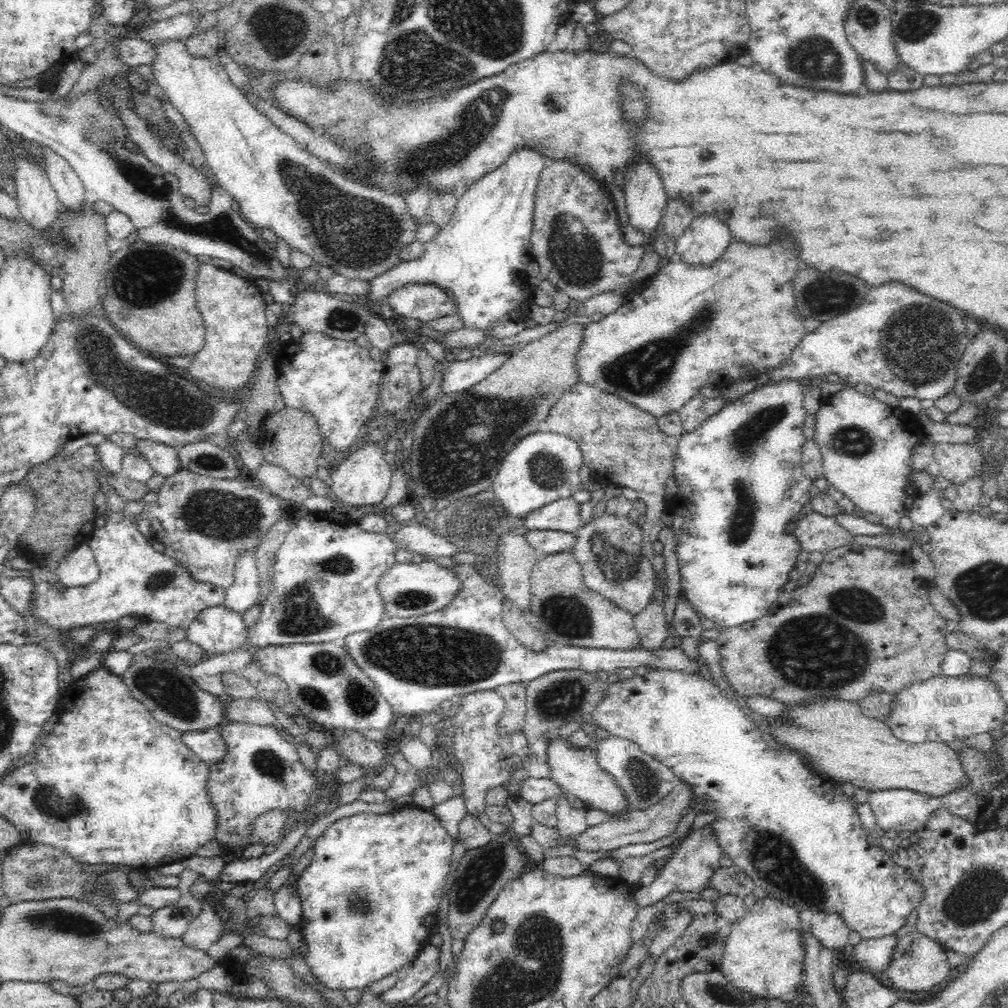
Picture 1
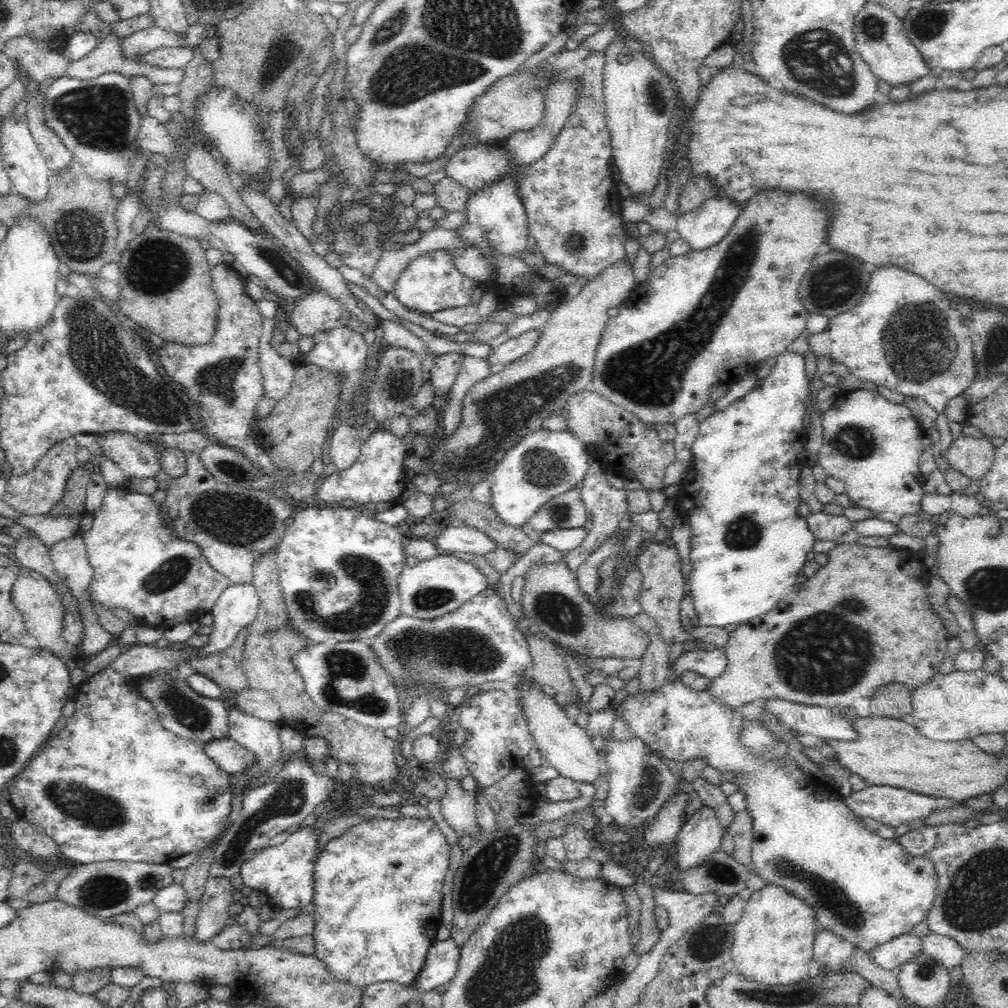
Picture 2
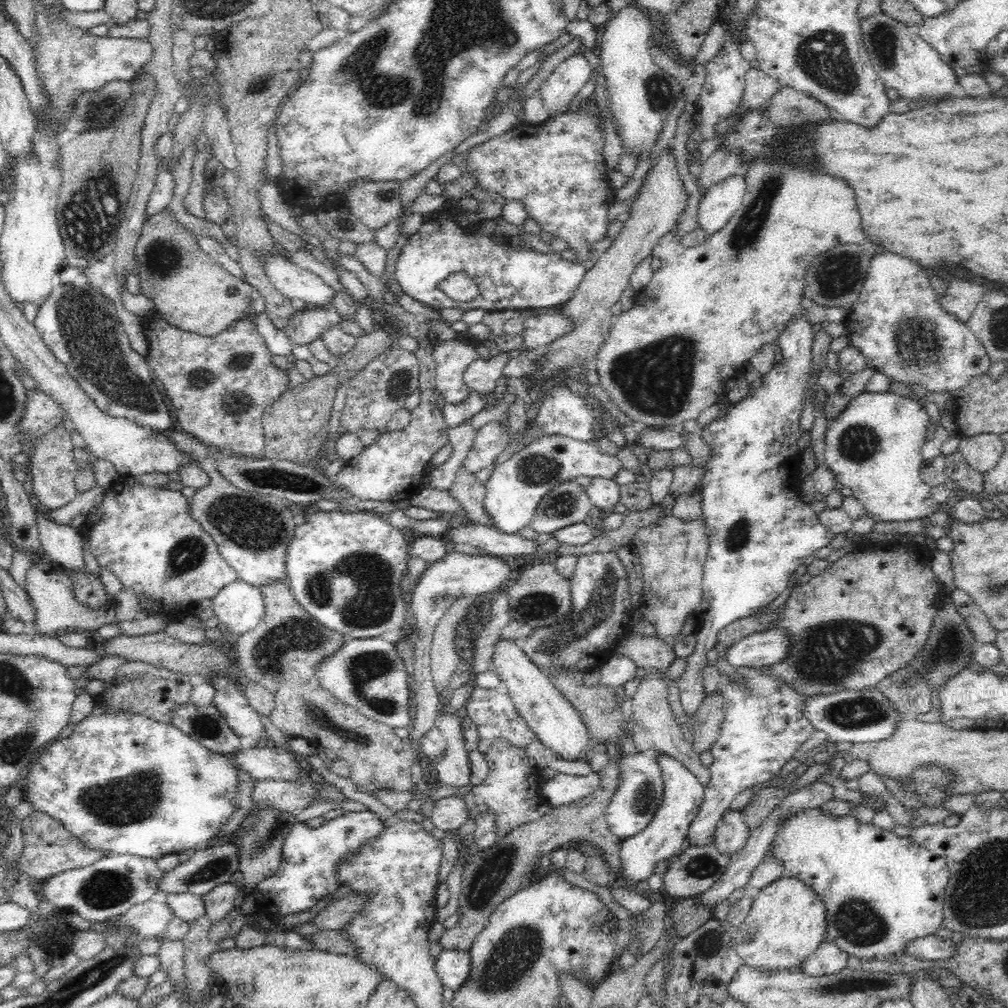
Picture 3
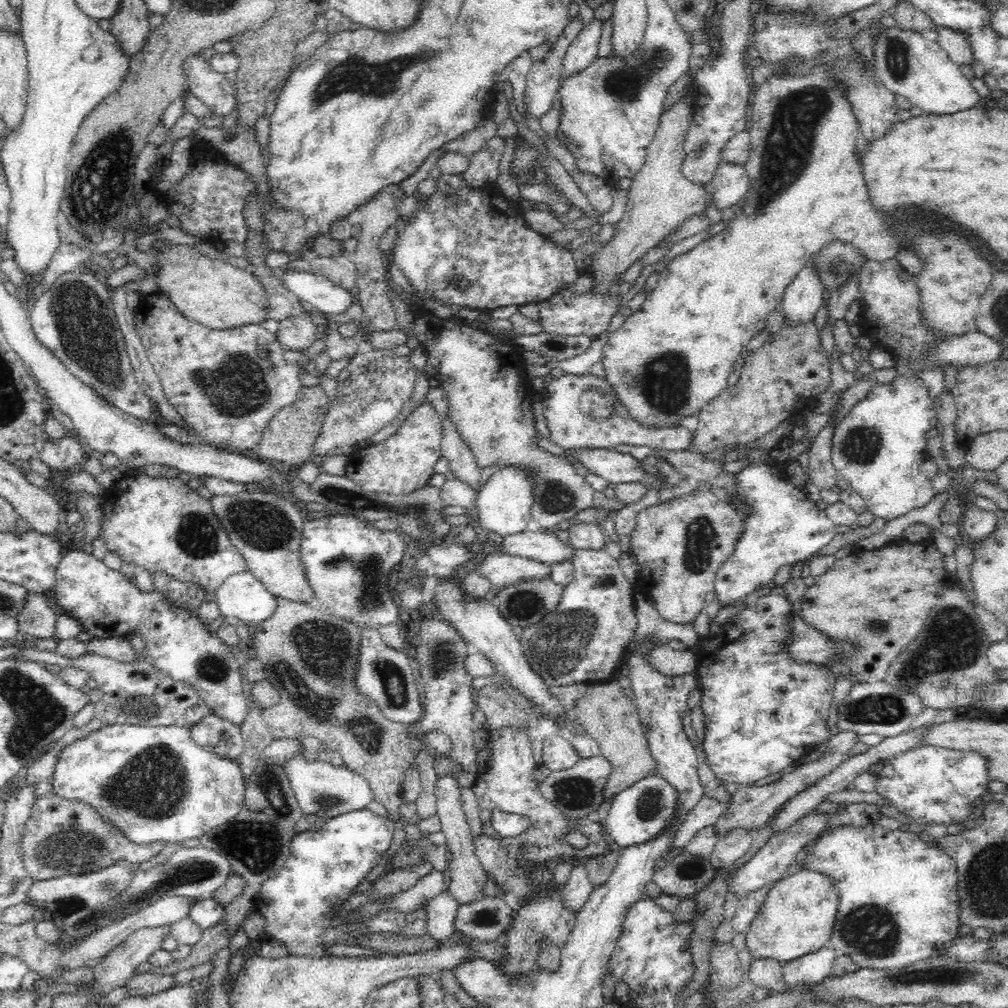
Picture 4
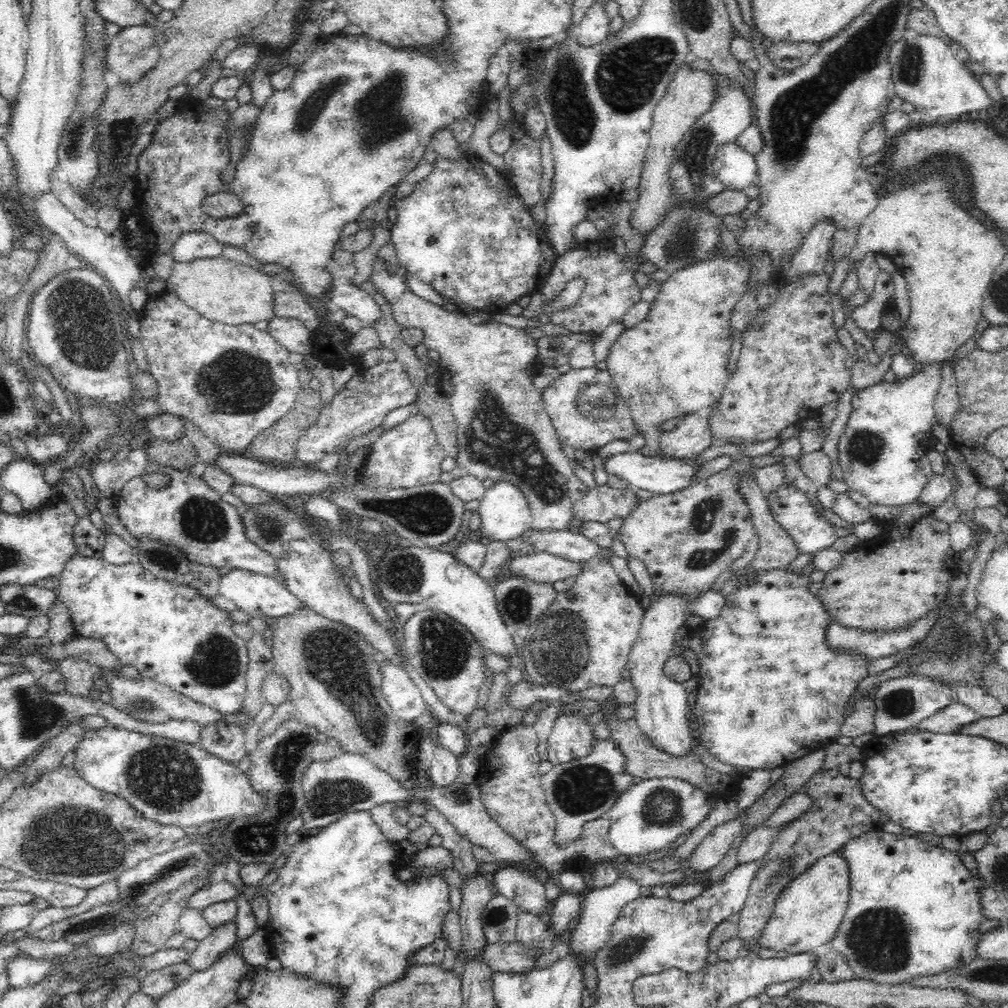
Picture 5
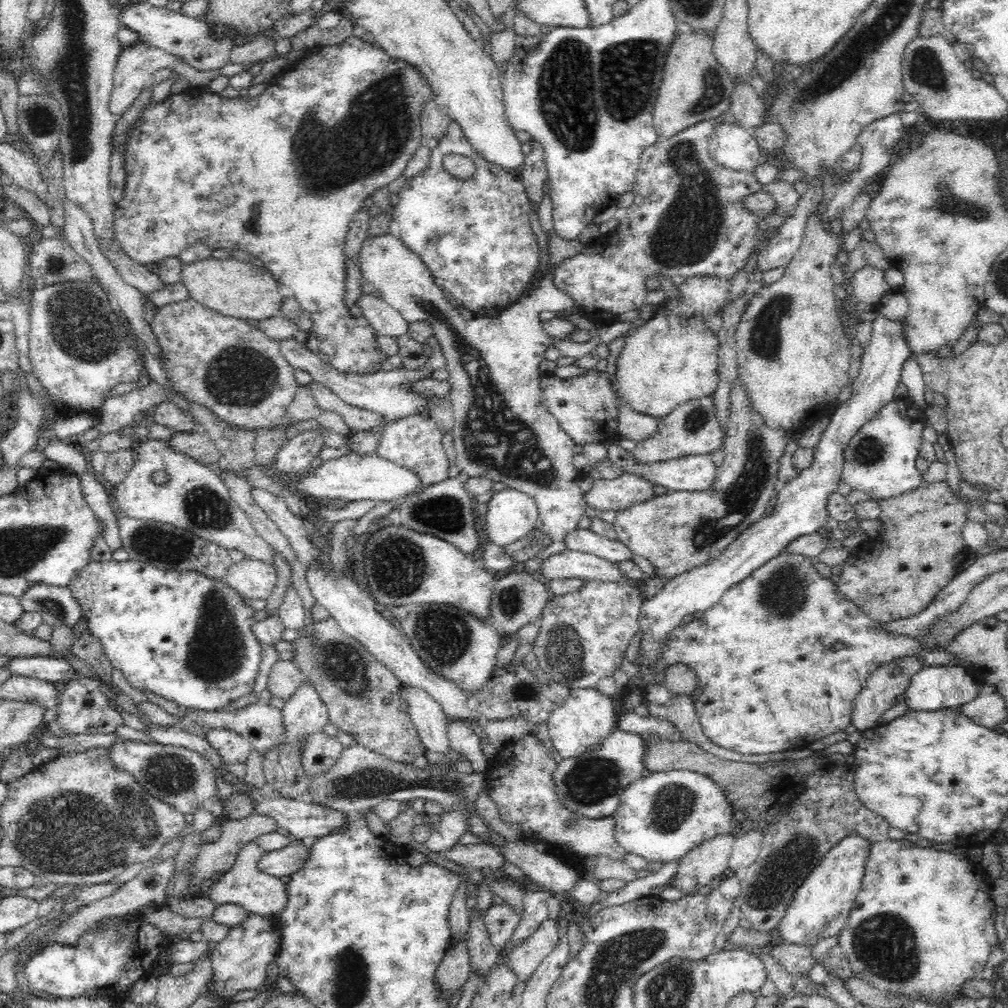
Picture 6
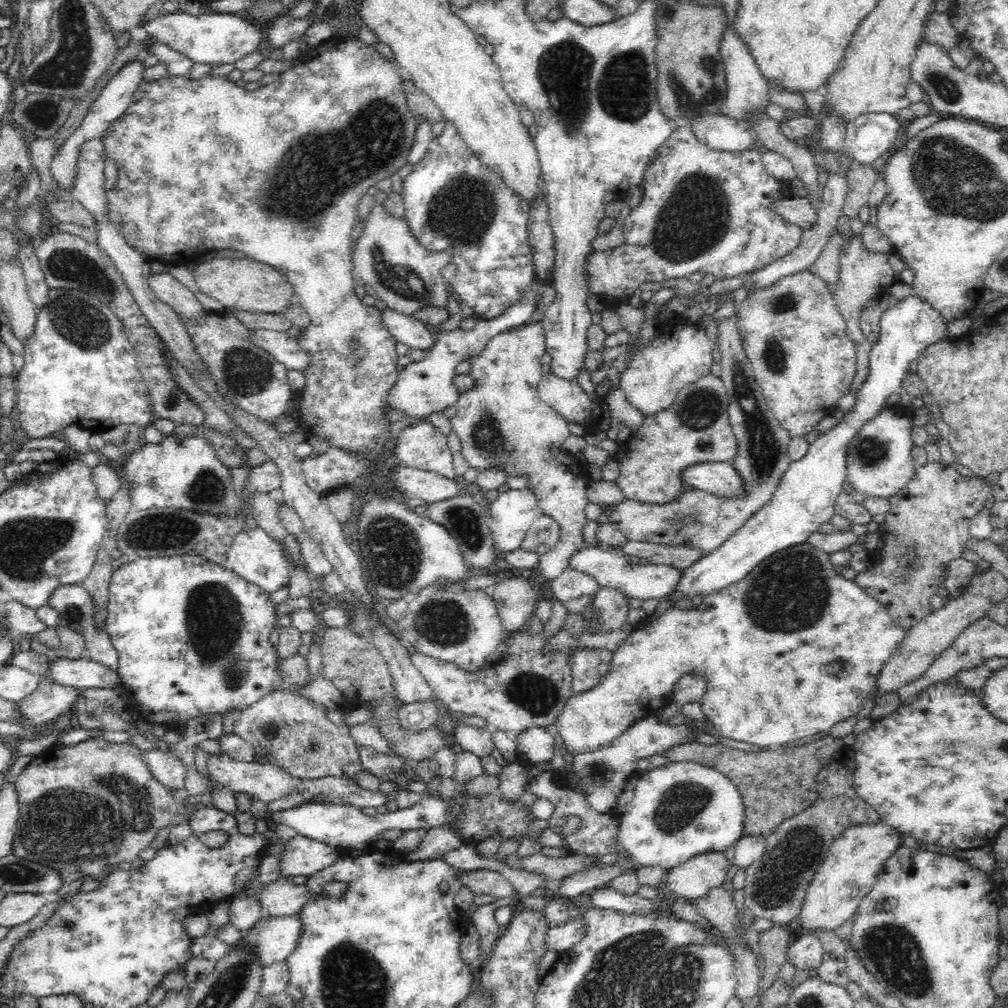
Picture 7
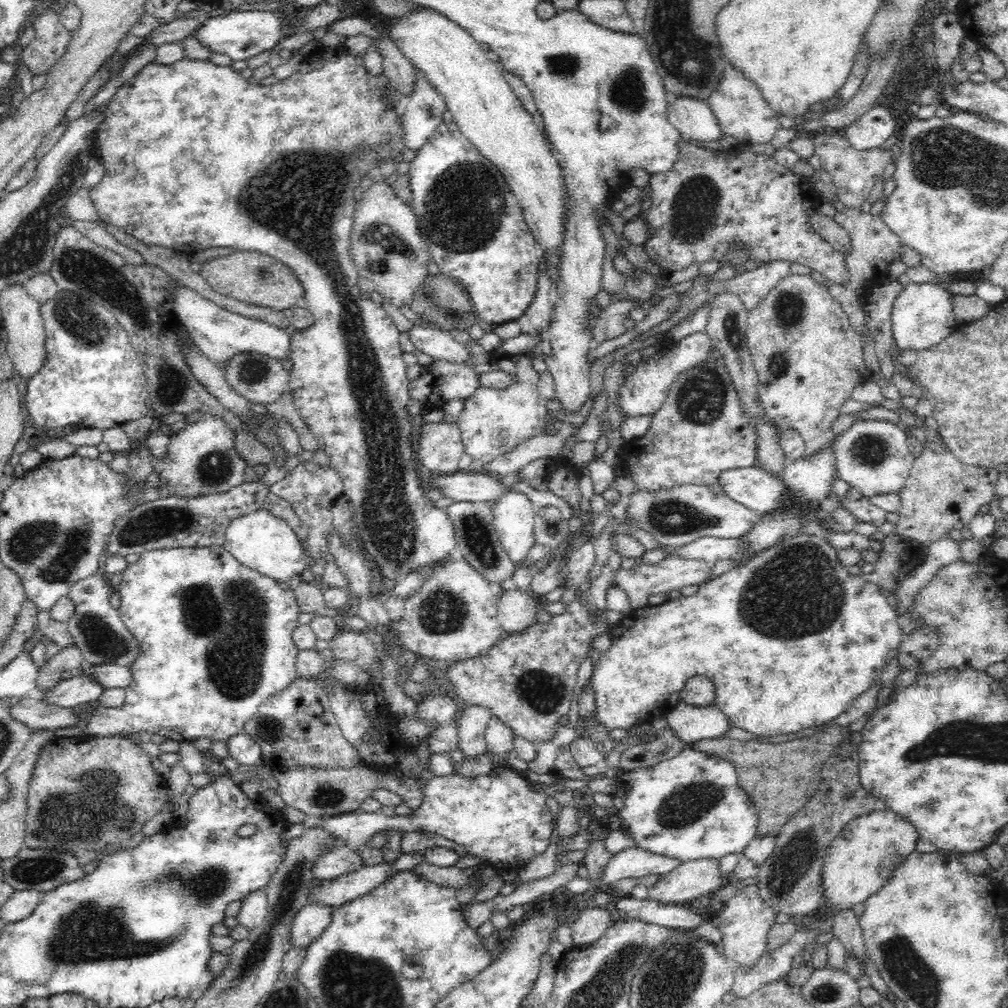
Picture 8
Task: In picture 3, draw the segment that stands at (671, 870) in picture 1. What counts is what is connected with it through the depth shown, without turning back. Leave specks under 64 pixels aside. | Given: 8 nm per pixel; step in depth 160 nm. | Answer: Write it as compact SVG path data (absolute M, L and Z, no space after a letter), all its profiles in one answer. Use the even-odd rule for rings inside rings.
M738 668L744 674L747 683L736 683L734 679L721 675L716 691L724 697L724 710L721 734L711 746L713 763L710 769L710 784L705 787L702 804L699 811L690 823L687 837L687 845L704 846L713 842L717 822L728 810L728 806L737 794L742 790L770 780L778 774L780 769L791 760L794 752L798 752L801 744L804 744L816 730L810 721L806 720L803 706L804 701L810 697L792 690L789 684L778 682L777 678L771 678L763 674L761 668Z

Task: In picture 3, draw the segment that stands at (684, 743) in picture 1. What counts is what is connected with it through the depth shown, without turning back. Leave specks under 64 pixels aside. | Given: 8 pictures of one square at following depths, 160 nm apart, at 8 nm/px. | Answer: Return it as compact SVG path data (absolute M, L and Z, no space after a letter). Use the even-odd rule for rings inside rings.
M812 807L786 817L769 850L780 859L784 876L812 885L821 896L826 909L826 940L862 961L903 954L910 941L934 935L942 928L945 890L950 878L947 862L931 850L914 844L909 837L880 829L872 822L864 823L851 814L839 817L822 813L820 807Z

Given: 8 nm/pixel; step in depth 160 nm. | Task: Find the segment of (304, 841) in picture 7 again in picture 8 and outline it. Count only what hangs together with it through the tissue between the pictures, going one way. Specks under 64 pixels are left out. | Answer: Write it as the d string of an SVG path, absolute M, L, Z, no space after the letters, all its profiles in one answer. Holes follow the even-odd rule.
M334 845L324 851L318 858L312 874L318 880L330 880L337 876L356 872L364 866L359 854L352 851L346 845Z

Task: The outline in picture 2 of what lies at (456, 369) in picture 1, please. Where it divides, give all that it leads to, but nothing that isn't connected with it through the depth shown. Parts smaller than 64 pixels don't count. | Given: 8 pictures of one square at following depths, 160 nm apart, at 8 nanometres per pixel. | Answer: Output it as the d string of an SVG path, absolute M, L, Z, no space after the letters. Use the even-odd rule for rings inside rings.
M531 329L523 332L517 337L510 338L505 343L502 343L499 347L496 347L488 356L483 359L488 361L490 368L498 370L511 362L514 362L517 358L528 354L534 346L540 336L541 329Z

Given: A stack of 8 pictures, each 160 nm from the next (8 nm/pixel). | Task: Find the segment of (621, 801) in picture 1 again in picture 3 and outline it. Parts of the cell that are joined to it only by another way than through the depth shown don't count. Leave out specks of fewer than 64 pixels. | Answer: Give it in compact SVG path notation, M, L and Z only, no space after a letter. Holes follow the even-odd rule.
M511 637L498 638L492 660L493 670L505 682L516 710L536 738L564 760L584 760L586 748L591 743L587 727L572 703L553 685L548 674L531 662L521 643Z

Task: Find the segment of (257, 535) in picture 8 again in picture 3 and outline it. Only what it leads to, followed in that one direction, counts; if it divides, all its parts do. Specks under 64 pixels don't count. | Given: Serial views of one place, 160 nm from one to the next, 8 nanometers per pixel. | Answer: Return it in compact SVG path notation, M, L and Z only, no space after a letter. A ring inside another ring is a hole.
M235 581L212 599L212 610L214 617L226 626L226 634L240 636L257 628L266 606L260 588Z

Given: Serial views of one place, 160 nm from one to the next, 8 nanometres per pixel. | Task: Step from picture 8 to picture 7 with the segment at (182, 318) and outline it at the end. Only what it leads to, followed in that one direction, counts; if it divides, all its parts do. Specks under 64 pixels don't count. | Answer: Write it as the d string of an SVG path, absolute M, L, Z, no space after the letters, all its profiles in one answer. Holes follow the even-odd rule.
M152 273L148 281L153 293L179 315L197 317L207 313L194 293L187 286L180 284L170 273ZM251 330L250 341L276 357L288 370L306 370L310 355L302 349L293 331Z

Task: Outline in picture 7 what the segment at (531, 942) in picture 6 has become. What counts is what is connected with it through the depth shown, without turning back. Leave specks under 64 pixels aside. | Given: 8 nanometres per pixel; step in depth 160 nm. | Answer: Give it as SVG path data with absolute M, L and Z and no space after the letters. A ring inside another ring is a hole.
M580 914L574 919L568 919L562 926L550 926L545 932L545 950L556 950L560 953L576 946L583 937L585 927L584 917Z

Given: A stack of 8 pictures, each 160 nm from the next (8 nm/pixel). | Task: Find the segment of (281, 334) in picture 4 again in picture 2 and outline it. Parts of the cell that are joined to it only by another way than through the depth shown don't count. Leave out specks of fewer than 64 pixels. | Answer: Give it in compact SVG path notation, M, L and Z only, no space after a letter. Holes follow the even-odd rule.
M315 289L296 301L290 319L300 335L313 337L338 326L348 327L352 316L337 300Z

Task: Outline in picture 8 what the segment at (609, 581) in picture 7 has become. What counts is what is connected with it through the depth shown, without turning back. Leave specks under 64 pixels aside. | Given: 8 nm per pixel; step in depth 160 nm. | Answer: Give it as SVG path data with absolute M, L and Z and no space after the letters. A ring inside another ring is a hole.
M670 556L665 557L657 564L643 563L633 569L617 568L614 573L613 586L626 593L627 597L630 598L633 610L640 609L646 607L646 601L649 596L663 593L669 594L673 590L704 583L710 577L712 567L713 565L705 560Z

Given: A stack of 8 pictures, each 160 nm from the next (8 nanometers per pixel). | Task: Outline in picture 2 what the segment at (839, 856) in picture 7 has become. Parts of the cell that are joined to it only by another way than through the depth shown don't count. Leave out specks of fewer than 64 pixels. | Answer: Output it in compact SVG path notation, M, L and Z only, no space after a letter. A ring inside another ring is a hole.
M765 885L754 891L747 900L741 919L735 924L731 957L735 964L735 972L754 982L761 982L768 986L780 986L800 982L809 976L808 965L813 960L813 944L817 933L818 922L815 910L802 899L796 898L781 886Z

